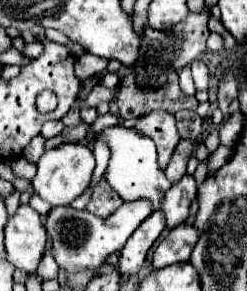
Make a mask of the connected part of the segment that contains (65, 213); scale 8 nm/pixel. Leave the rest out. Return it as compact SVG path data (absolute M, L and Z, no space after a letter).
M140 198L136 202L126 202L112 214L112 218L92 218L86 210L72 210L70 206L56 206L52 212L44 218L44 226L48 230L48 236L52 238L52 252L60 268L68 272L78 270L94 270L100 268L108 254L120 250L130 234L152 214L152 202Z

